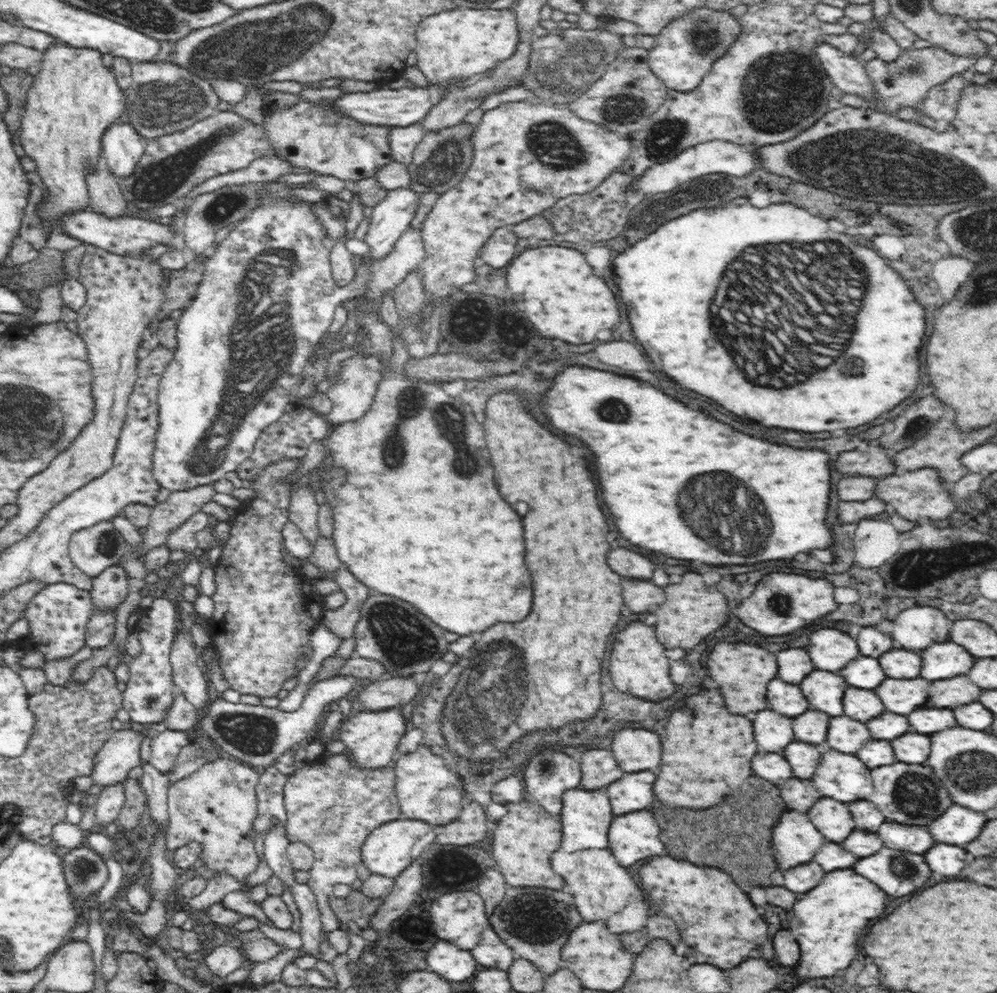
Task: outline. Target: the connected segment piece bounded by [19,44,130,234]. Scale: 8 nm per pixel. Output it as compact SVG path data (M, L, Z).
M58 44L43 52L40 72L34 75L33 87L26 96L19 144L34 161L34 170L44 183L44 196L36 213L48 234L64 234L61 219L91 205L86 182L88 170L101 166L103 134L126 108L130 108L130 93L119 88L115 74L102 63L99 50Z

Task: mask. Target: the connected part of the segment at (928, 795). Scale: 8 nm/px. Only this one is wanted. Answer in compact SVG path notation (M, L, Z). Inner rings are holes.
M897 761L895 764L874 768L872 780L874 780L872 802L888 820L896 820L908 826L926 826L953 805L944 783L936 777L935 772L932 772L932 768L928 765L905 764ZM886 798L900 798L900 810L896 804L888 802Z

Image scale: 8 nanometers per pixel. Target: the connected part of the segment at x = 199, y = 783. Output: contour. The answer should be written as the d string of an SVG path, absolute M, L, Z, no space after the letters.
M222 758L209 761L191 776L172 783L167 793L170 815L167 848L176 851L190 842L198 842L204 849L200 857L212 872L232 874L242 882L258 866L259 843L252 829L258 809L257 785L258 772L240 761L224 762Z

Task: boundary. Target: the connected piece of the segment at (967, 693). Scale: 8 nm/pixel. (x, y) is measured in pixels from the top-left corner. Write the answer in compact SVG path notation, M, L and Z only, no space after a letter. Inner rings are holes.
M958 676L944 682L930 684L930 700L936 708L956 708L974 702L980 696L980 688L968 676Z

